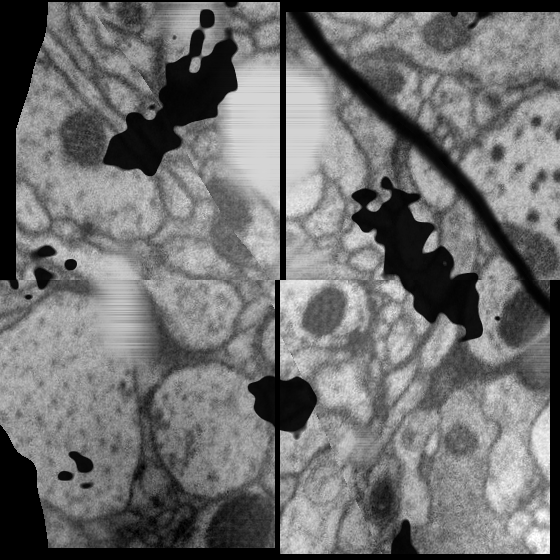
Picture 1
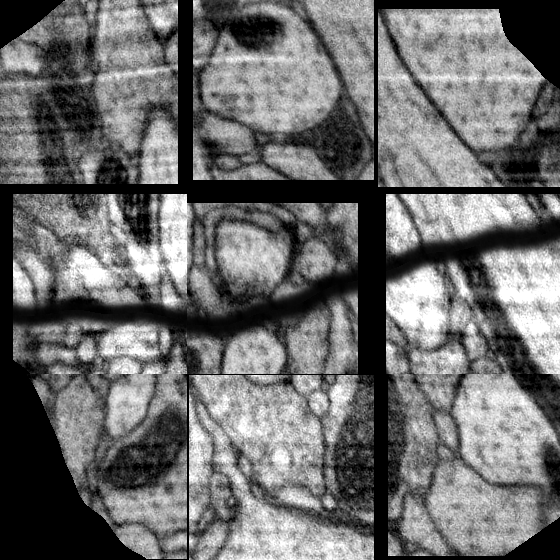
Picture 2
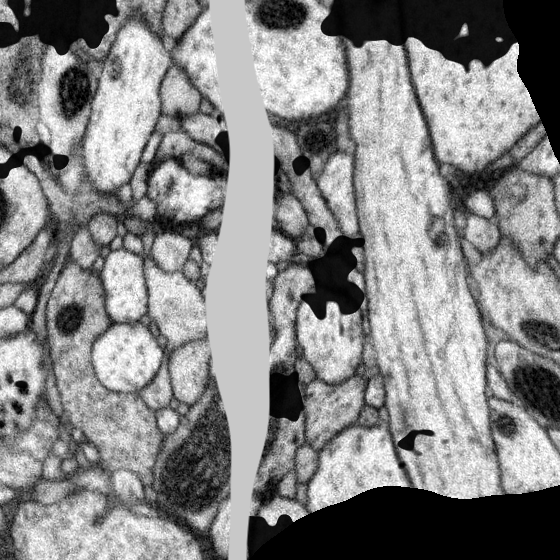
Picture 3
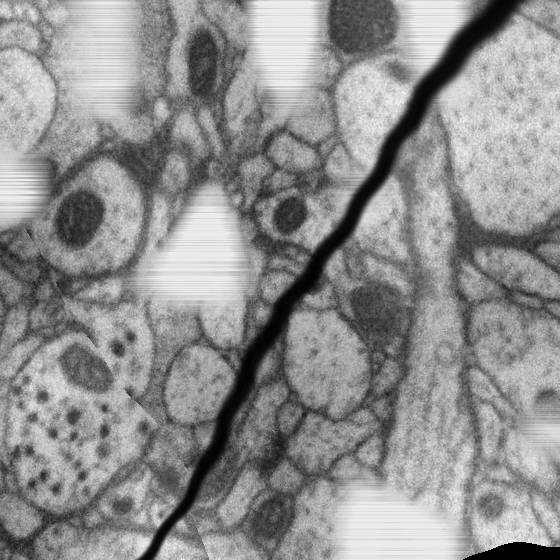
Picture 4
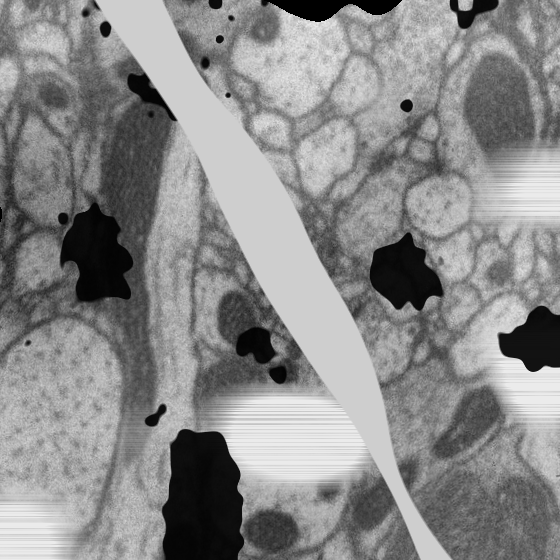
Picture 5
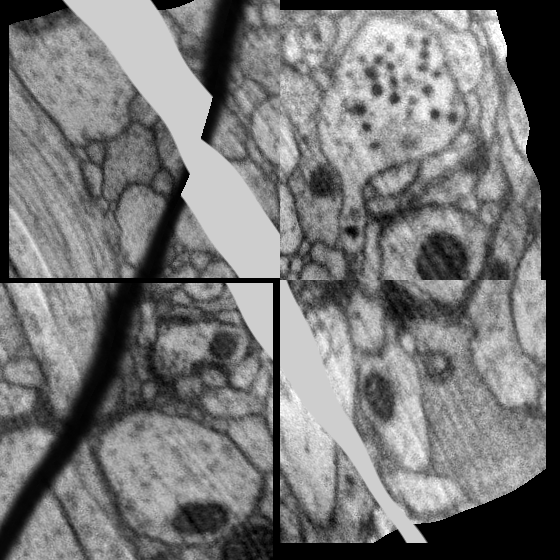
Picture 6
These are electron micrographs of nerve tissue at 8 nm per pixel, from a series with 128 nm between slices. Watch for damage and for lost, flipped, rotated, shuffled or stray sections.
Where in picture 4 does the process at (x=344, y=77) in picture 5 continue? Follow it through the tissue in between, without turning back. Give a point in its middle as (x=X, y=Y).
(x=316, y=444)

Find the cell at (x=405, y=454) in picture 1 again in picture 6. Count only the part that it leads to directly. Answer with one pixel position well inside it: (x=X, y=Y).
(x=366, y=316)

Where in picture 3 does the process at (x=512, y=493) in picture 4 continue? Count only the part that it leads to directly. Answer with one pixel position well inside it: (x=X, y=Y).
(x=533, y=466)

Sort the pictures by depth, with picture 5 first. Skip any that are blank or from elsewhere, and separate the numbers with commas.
5, 2, 3, 6, 4, 1

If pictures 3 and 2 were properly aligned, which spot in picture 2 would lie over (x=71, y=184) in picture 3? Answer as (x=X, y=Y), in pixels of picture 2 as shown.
(x=169, y=271)

